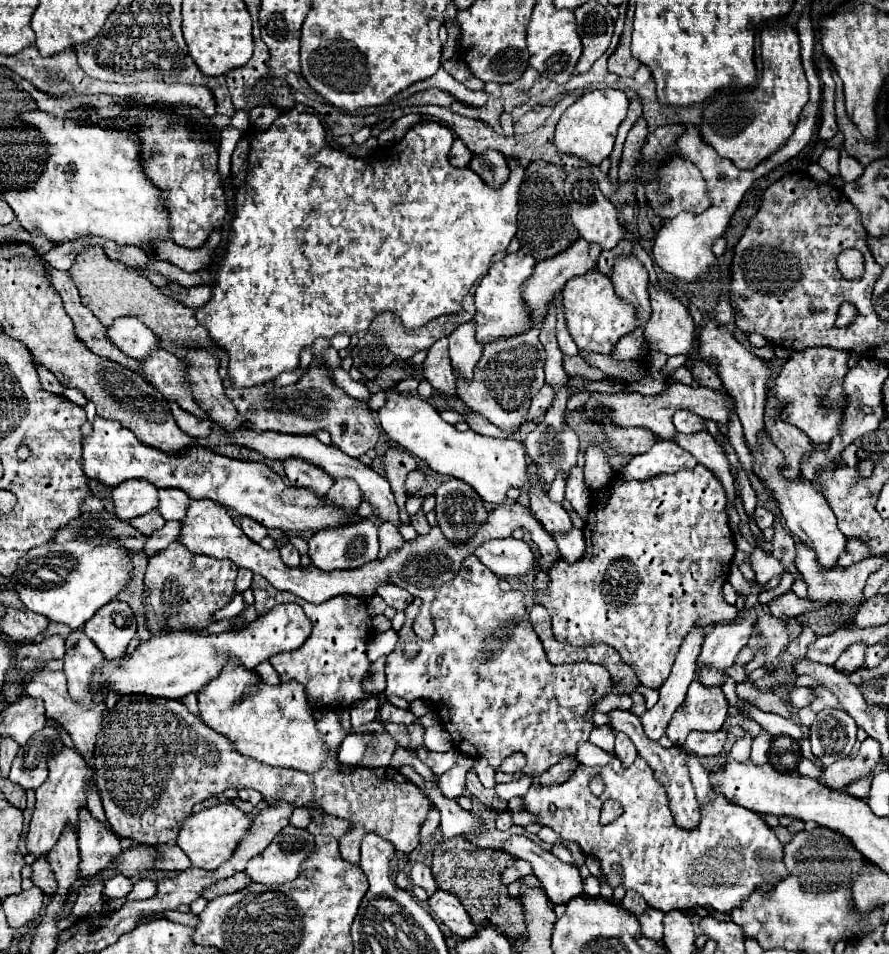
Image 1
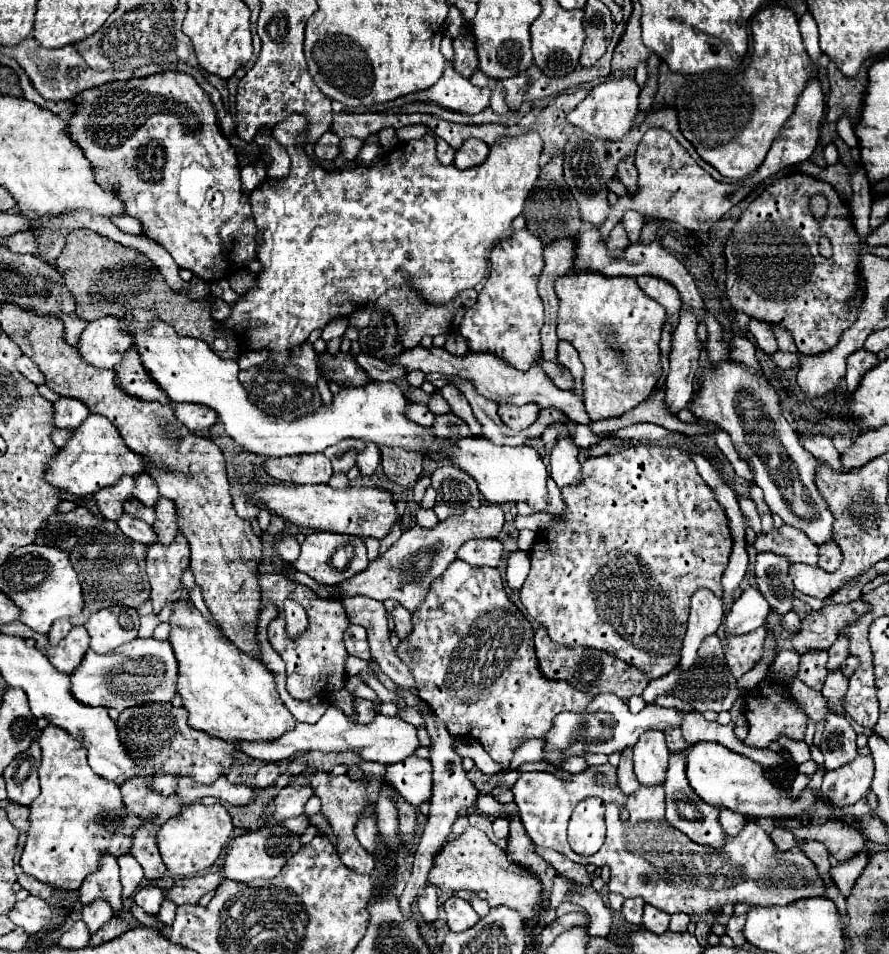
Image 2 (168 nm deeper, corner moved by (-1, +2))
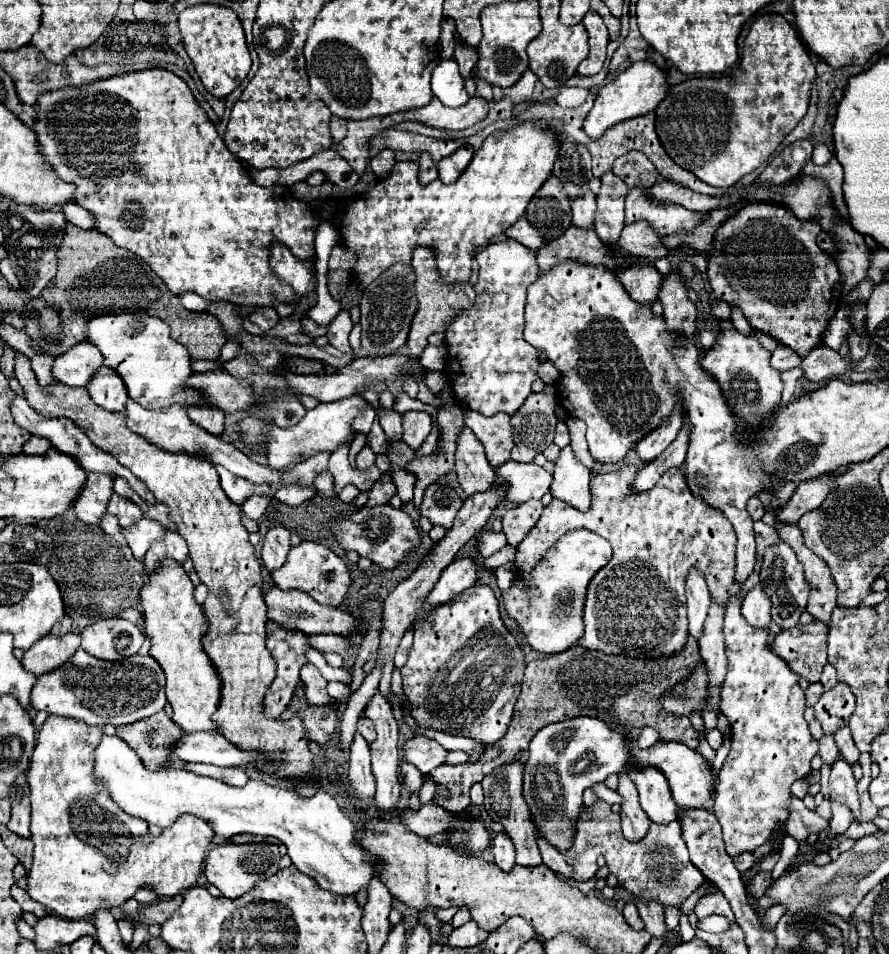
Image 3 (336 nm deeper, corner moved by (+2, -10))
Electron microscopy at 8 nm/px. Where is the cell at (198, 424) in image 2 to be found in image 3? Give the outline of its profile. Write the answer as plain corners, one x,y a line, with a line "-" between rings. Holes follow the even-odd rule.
188,407
188,417
212,435
222,435
224,431
224,411
218,407

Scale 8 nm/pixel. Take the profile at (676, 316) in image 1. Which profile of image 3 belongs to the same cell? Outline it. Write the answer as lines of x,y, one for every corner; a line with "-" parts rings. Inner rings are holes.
638,259
638,267
626,267
626,271
616,271
616,275
634,301
652,303
658,299
662,275
650,261

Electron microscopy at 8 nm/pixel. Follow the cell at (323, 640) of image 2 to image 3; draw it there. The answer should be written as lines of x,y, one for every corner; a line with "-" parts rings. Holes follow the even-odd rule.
268,621
266,625
266,647
274,655
278,663
278,675
266,693
266,715
280,717
286,709
288,701
292,699
292,693
300,681
300,667
306,663
306,649
308,641
306,635
294,629
280,629
276,623

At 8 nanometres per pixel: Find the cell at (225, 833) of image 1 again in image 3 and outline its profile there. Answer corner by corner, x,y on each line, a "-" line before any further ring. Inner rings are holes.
50,715
42,723
42,727
38,729
36,747
34,747
34,753
32,753
32,763
30,763
30,769
26,773
26,781
28,781
28,787
30,787
30,801
32,801
32,843
34,843
34,863
32,863
32,869
28,873
28,895
34,901
38,901
44,907
48,907
50,911
54,911
56,915
64,917
64,919
84,919
84,917
90,917
92,911
96,911
98,907
104,907
104,905
120,907
122,903
132,899
136,895
136,891
142,889
142,887
152,889
158,897
174,897
174,895
182,893
184,889
190,889
198,881
198,875
202,871
202,863
206,859
206,853
210,849
210,841
212,841
212,835
214,835
210,825
206,821
194,817
194,815
178,817
178,821
170,829
162,829
162,827
156,827
152,823
146,823
144,819
126,815
110,799
110,795
106,795
106,787
102,787
102,783
98,783
98,779
94,779
94,747
98,747
102,735
104,733
102,733
100,727
90,727
90,725
86,725
86,723
78,721
78,719
66,719
66,717

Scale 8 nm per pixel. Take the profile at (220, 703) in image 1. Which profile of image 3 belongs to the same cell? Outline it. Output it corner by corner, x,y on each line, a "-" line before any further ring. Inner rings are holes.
162,559
160,567
152,575
144,577
136,609
144,617
142,631
152,643
150,655
166,673
166,697
174,711
172,721
186,733
218,731
210,717
218,709
220,679
208,655
202,651
202,637
208,621
202,615
202,607
194,601
192,589
194,585
182,565
172,559

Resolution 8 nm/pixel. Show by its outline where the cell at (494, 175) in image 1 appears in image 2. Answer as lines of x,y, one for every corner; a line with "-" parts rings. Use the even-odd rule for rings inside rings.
467,139
461,149
455,153
455,167
465,169
465,167
477,167
485,163
489,155
489,145
479,141
479,139

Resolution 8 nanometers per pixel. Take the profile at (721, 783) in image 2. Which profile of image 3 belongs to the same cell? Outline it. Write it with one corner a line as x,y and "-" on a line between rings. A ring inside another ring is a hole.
670,741
670,743
656,743
654,747
648,747
648,749
640,749
640,747
634,745
630,749
628,765
636,767
636,769
656,767
658,771
662,771
664,777
668,779
672,797
674,797
674,801
680,807
692,807
692,809
700,809
700,807
708,809
708,807
712,807
712,801
714,801
714,793
712,793
714,777
712,777
710,765
706,763
706,759
698,751
688,749
686,745
674,743
674,741

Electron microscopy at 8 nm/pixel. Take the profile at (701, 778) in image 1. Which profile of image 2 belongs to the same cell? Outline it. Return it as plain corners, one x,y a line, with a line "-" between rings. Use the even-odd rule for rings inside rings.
719,809
719,823
721,827
727,831
727,835
735,835
741,831
745,817
741,817
739,813
733,813
729,809

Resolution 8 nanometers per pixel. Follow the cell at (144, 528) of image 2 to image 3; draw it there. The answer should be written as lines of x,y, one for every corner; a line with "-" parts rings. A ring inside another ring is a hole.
104,515
102,519
100,519
100,527
102,527
102,531
106,531
110,537
114,537
118,543
126,543
126,539
124,539
124,535
120,533
120,527
118,527
118,519
114,517
114,515

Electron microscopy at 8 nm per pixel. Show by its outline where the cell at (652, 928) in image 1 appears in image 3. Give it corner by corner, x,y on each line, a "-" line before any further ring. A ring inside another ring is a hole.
640,903
638,913
650,935
662,937
668,931
666,923
664,923
664,907
660,903

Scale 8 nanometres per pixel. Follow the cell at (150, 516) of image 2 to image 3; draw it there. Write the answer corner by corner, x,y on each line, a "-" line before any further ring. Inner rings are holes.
112,493
112,497
110,497
108,511
118,517
120,527
128,527
128,525
136,523
138,519
142,519
140,507
138,507
136,503
130,503
128,499
122,499
122,497
116,495
116,493

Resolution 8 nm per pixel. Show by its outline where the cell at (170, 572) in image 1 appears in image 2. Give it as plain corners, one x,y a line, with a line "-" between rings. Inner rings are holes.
181,533
177,535
177,543
155,543
147,549
147,575
151,583
153,613
159,613
167,599
177,591
185,569
189,569
189,543

